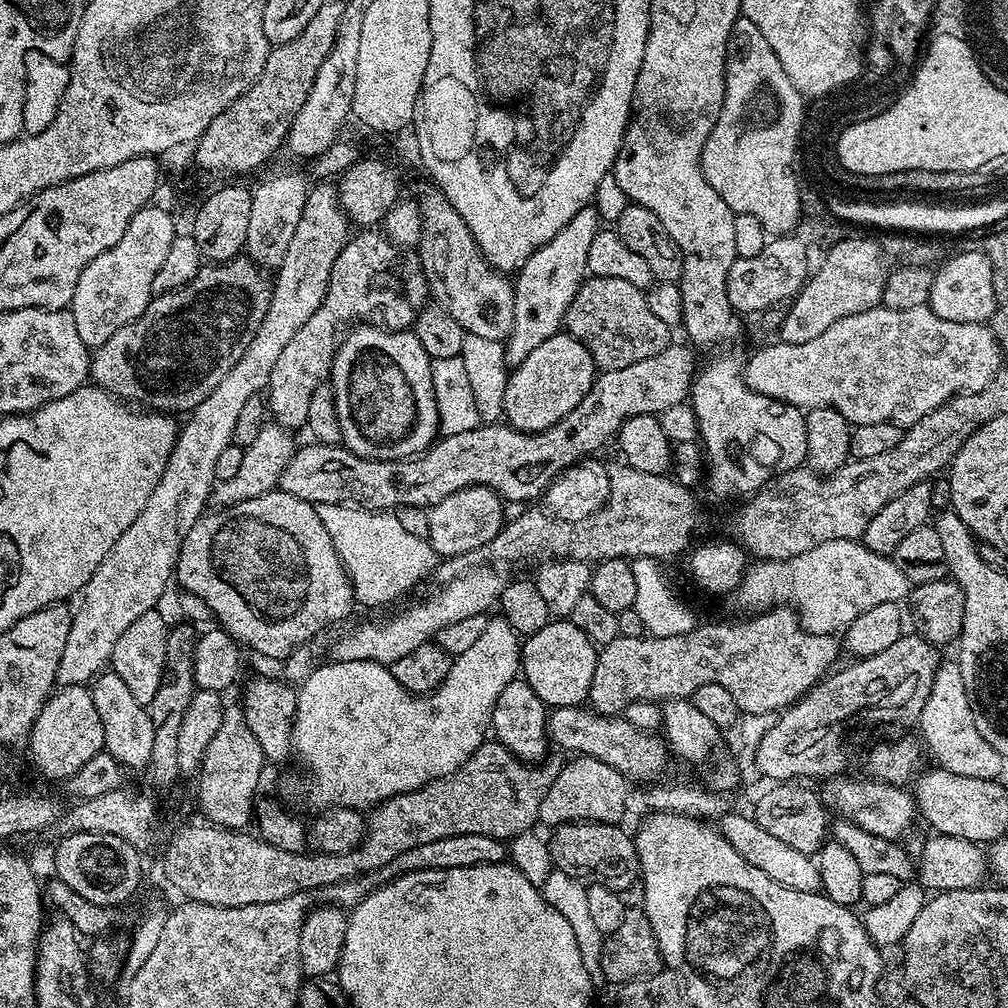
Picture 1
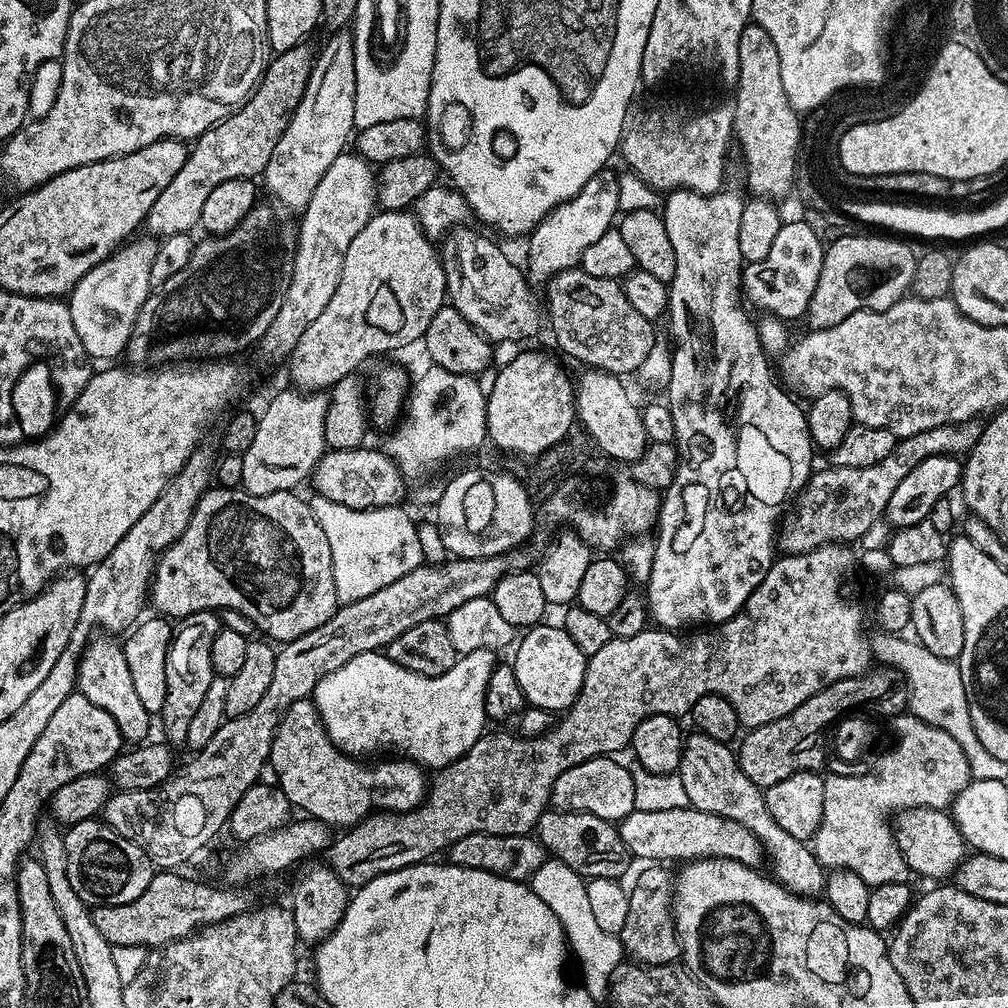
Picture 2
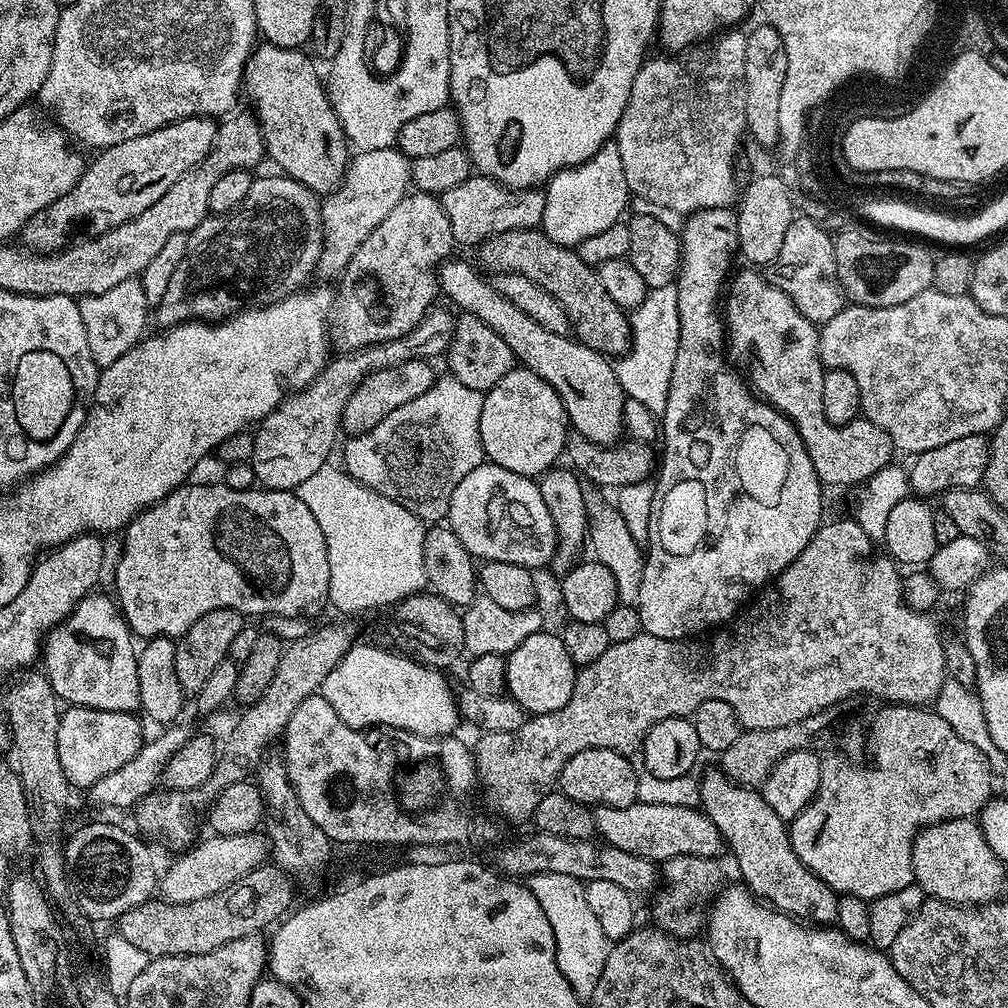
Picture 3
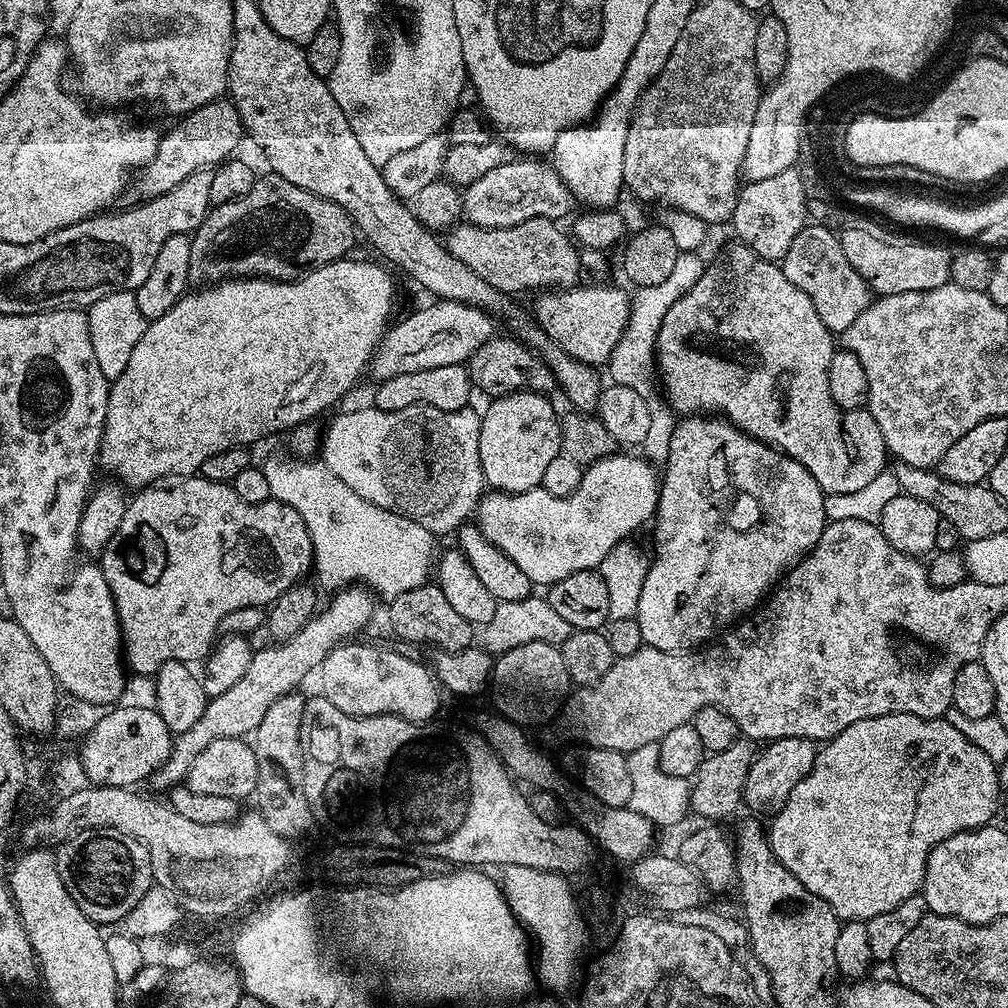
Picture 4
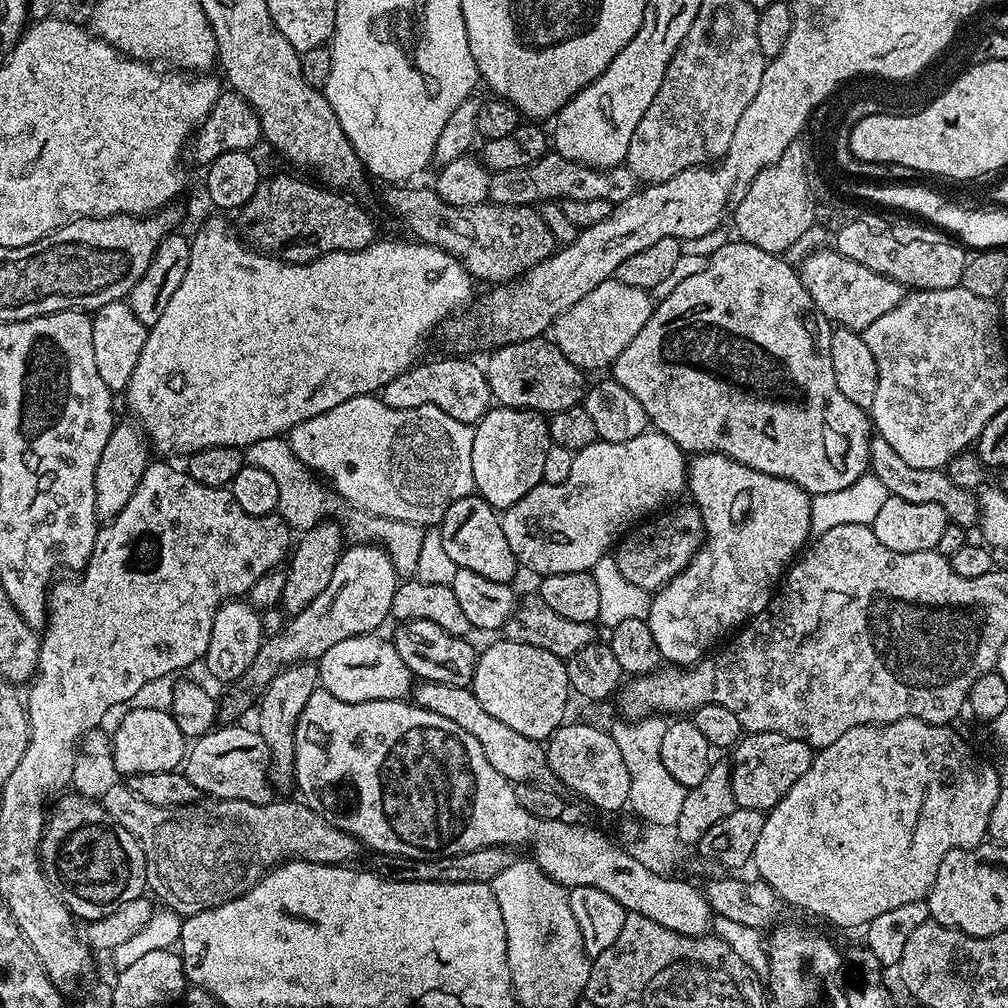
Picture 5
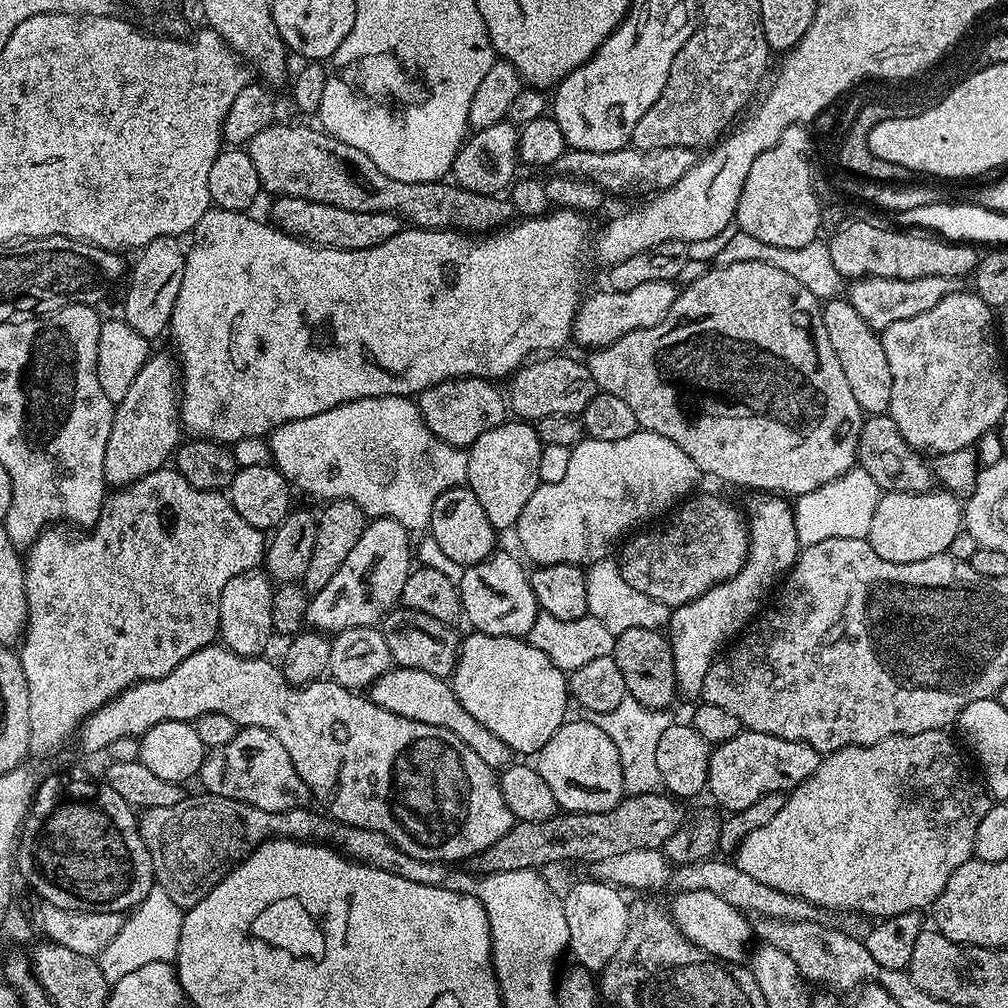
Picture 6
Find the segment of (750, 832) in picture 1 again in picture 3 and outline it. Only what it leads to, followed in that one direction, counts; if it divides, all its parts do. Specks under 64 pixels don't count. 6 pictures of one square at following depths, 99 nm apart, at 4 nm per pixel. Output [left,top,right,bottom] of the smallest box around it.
[592,803,726,862]

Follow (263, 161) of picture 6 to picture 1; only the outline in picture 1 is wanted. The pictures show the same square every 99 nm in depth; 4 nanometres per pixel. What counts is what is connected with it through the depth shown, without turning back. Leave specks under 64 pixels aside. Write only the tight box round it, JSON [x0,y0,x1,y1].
[563,275,670,372]

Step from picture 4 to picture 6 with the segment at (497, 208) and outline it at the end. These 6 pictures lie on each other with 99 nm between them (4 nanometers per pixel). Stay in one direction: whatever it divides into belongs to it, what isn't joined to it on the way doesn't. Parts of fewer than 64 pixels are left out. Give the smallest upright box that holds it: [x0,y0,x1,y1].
[554,146,698,193]

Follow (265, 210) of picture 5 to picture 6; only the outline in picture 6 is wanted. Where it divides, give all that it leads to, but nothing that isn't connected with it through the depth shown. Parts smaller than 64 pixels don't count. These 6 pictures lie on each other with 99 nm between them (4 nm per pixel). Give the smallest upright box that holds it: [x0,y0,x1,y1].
[271,196,402,250]

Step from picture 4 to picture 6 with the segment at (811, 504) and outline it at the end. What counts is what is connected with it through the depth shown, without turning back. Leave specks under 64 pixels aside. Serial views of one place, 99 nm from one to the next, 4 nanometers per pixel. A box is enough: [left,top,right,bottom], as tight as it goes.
[666,494,802,698]

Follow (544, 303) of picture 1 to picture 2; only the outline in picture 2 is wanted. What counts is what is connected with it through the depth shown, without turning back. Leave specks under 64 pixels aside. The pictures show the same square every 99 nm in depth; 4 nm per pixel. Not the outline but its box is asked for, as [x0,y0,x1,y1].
[526,170,620,286]

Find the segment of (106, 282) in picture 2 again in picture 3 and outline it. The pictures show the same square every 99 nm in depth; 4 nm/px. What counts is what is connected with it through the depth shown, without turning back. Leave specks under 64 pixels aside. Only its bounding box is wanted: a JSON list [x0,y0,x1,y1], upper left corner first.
[79,279,150,369]

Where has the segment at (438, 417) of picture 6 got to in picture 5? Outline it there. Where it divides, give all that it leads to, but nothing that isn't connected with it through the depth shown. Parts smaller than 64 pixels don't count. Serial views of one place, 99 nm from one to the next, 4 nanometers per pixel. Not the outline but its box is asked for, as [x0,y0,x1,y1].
[378,356,493,425]

